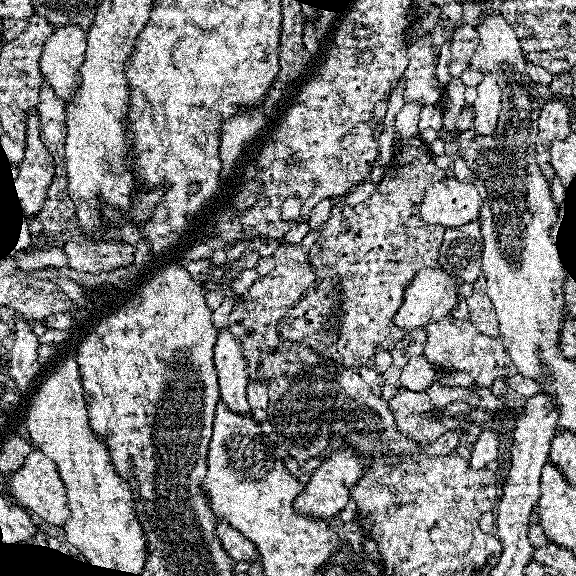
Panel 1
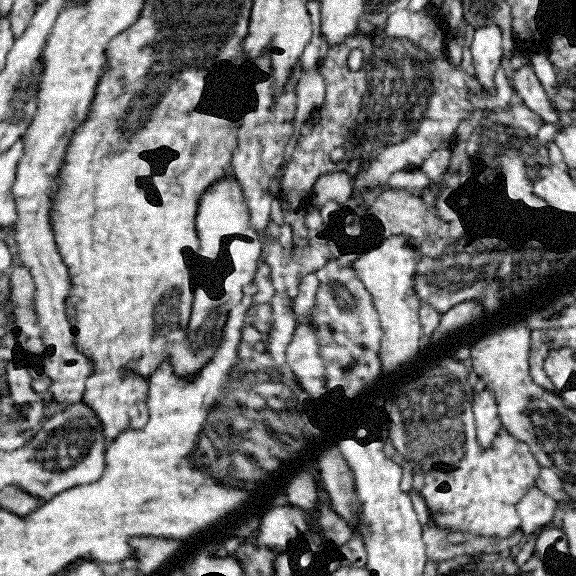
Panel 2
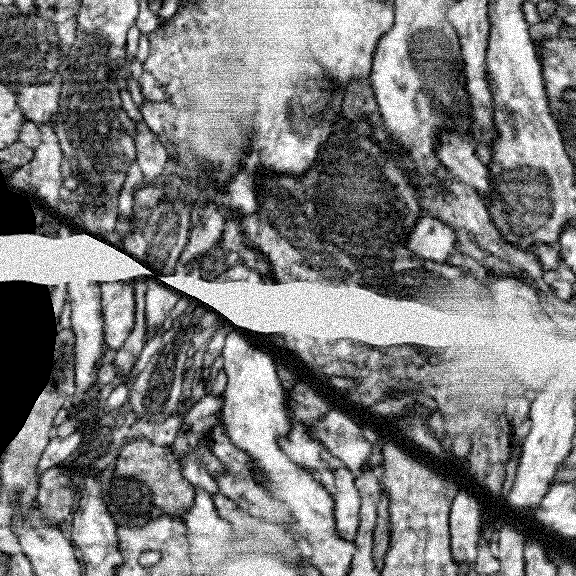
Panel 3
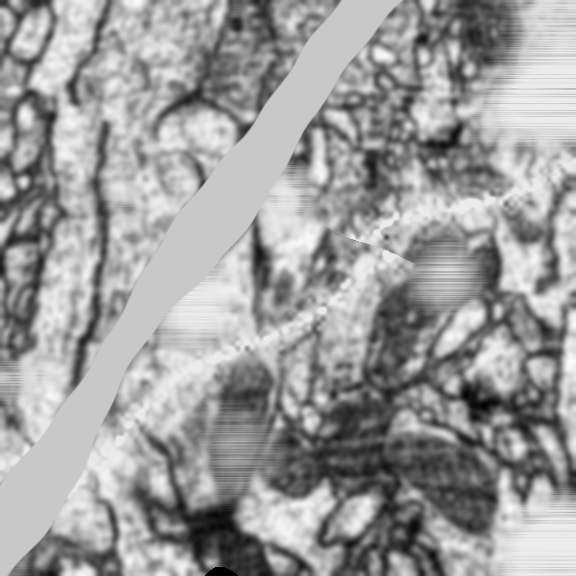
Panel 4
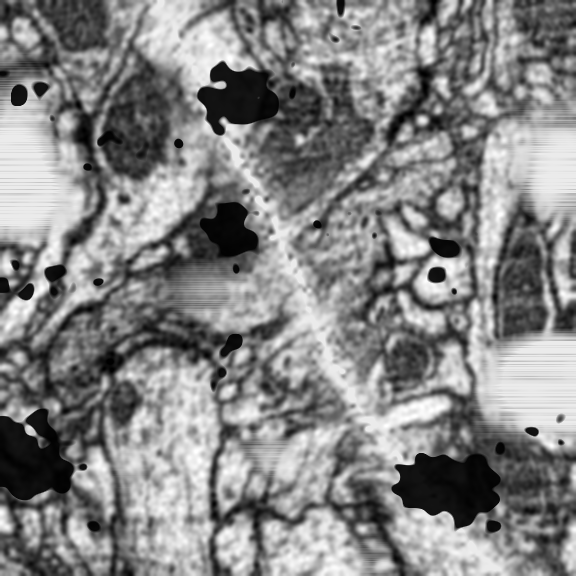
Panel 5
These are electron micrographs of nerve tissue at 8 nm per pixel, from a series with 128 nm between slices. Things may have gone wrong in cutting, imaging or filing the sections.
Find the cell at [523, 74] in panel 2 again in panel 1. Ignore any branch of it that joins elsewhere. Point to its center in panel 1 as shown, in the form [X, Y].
[555, 124]

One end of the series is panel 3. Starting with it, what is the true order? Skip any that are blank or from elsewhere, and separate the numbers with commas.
3, 5, 1, 4, 2

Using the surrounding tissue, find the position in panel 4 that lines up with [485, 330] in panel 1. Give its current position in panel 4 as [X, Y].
[519, 337]

